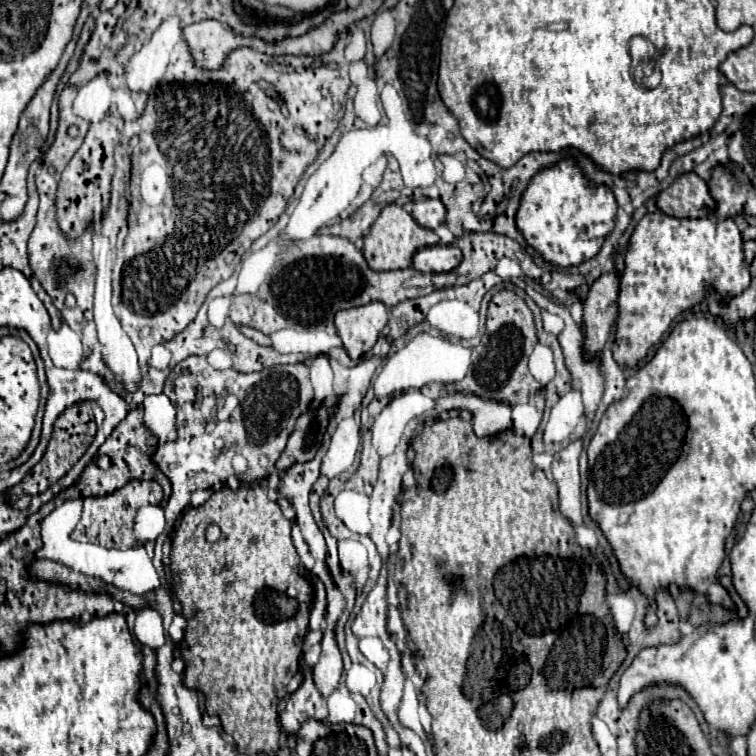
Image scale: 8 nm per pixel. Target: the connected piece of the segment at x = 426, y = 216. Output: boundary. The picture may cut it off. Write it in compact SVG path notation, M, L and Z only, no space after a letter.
M424 198L420 202L414 202L410 214L420 226L424 226L428 230L436 230L444 222L446 210L444 210L444 204L440 200Z

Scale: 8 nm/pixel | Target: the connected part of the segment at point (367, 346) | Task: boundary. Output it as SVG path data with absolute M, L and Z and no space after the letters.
M382 302L340 310L336 314L336 330L344 342L348 356L358 362L376 344L382 328L388 322L388 312Z

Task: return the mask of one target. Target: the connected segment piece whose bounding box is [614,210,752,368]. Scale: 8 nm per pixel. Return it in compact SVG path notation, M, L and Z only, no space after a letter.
M664 212L646 214L634 228L626 268L620 280L614 360L620 368L634 368L656 346L672 320L704 300L704 286L712 284L726 298L750 286L750 268L744 262L742 236L734 220L674 218Z

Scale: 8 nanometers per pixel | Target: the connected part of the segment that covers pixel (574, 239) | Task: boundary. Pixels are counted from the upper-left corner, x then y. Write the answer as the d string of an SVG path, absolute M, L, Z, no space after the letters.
M562 160L552 168L540 170L528 184L516 226L526 242L536 248L544 260L558 266L576 266L598 254L604 238L614 228L616 200L606 186L588 188L586 178L572 160Z

